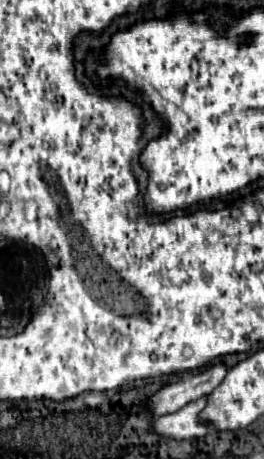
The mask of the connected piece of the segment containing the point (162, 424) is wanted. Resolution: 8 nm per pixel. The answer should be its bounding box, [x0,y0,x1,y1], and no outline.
[152,397,212,439]

